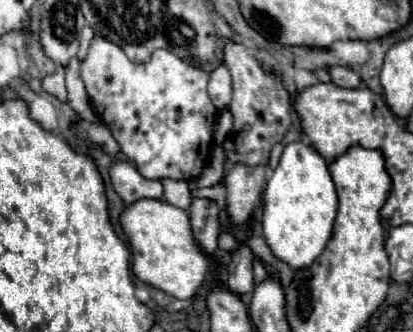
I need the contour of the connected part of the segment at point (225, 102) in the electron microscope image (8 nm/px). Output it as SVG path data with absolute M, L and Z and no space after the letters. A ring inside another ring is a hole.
M224 61L210 73L208 95L212 97L218 111L224 111L230 105L230 99L232 99L232 75L228 73L228 67L226 67Z

